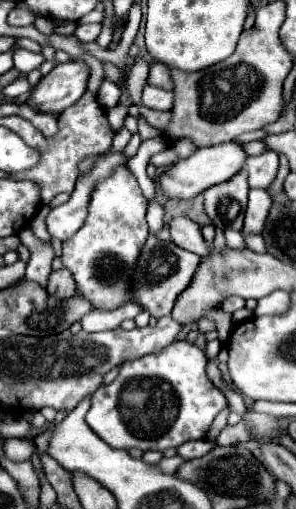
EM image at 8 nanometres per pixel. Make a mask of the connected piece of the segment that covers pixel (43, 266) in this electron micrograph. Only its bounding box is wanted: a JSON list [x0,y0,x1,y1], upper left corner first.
[18,226,54,286]

